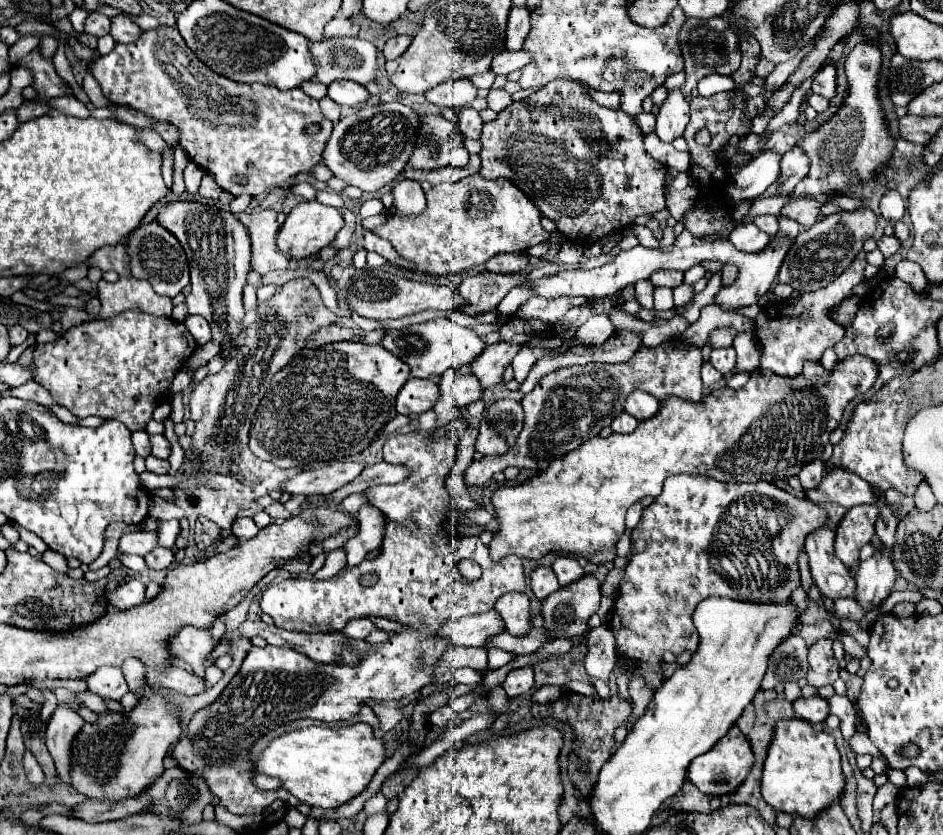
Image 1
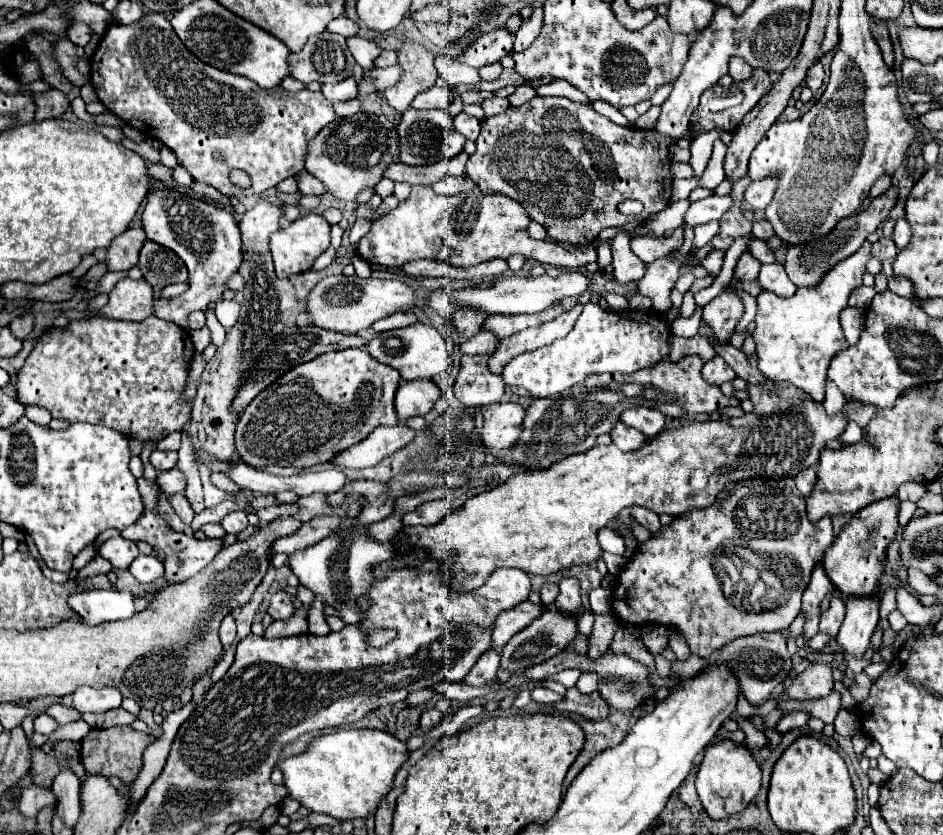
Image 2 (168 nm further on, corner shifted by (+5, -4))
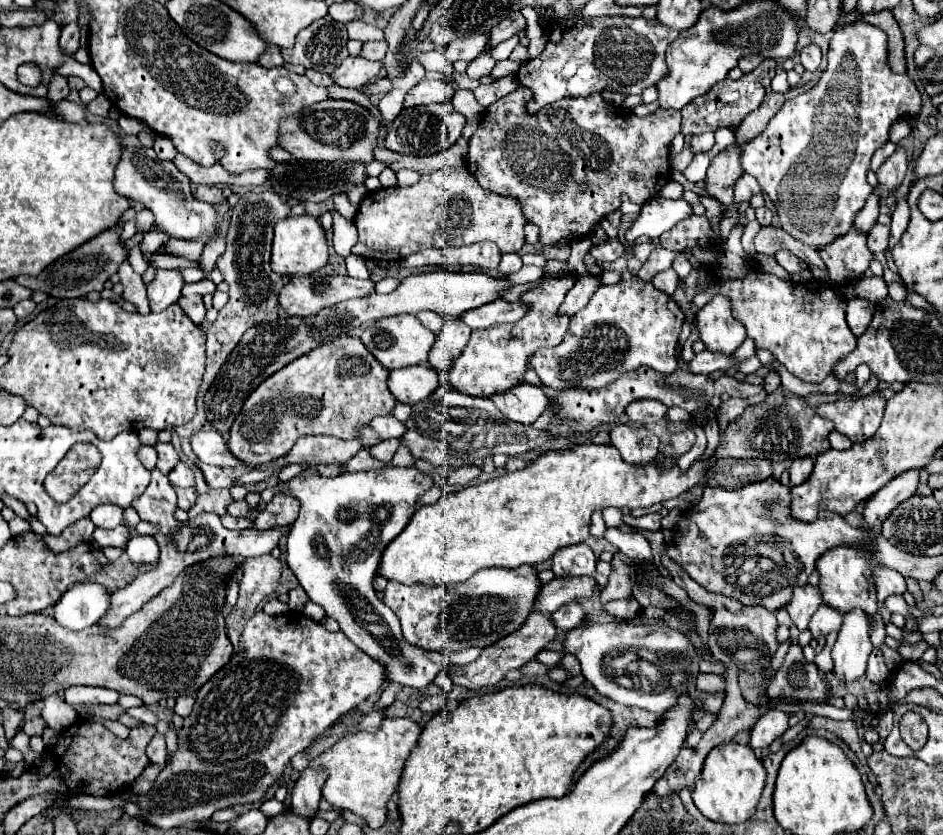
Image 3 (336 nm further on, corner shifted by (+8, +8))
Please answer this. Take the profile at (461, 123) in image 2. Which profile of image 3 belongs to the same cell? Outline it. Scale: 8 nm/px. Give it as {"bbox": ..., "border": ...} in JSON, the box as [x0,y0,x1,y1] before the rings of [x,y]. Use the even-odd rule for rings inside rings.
{"bbox":[453,90,485,120],"border":[[[457,90],[453,94],[453,106],[457,112],[461,112],[465,118],[473,118],[473,120],[481,120],[485,114],[485,108],[475,100],[471,90]]]}

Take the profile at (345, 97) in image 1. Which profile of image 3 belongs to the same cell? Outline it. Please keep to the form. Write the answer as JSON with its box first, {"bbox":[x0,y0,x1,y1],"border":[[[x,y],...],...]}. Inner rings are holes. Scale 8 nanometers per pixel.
{"bbox":[305,70,333,86],"border":[[[305,70],[305,76],[315,84],[315,86],[331,86],[333,84],[333,80],[331,80],[331,76],[329,74],[321,74],[321,72],[317,72],[317,70]]]}

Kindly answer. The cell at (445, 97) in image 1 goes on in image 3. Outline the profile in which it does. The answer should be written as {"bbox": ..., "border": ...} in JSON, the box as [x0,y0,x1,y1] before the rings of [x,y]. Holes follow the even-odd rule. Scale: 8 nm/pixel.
{"bbox":[403,80,453,108],"border":[[[421,80],[417,86],[413,86],[409,90],[409,94],[405,96],[403,106],[405,108],[413,108],[413,106],[421,106],[421,104],[433,104],[433,102],[447,102],[451,100],[453,90],[449,88],[447,82],[443,80]]]}

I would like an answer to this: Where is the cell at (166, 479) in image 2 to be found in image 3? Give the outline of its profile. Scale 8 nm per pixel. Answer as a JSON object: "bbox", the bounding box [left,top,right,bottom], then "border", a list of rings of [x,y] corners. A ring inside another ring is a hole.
{"bbox":[169,462,195,488],"border":[[[179,462],[179,466],[175,466],[169,474],[169,482],[173,486],[181,486],[181,488],[189,488],[195,486],[195,476],[191,472],[191,468],[185,462]]]}

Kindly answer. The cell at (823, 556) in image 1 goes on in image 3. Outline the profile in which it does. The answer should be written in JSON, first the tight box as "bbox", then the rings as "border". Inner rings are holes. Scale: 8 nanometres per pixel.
{"bbox":[787,586,821,632],"border":[[[805,586],[805,588],[797,588],[793,590],[791,602],[787,606],[787,612],[793,620],[793,624],[803,632],[809,626],[809,618],[813,616],[813,612],[821,606],[821,594],[817,588],[813,586]]]}

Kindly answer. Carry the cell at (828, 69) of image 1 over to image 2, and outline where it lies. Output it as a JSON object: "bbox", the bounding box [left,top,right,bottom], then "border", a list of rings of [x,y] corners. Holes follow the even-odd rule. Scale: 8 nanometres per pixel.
{"bbox":[806,62,824,92],"border":[[[816,62],[810,70],[808,70],[808,76],[806,76],[806,86],[816,92],[820,86],[822,86],[822,80],[824,80],[824,68],[820,62]]]}

